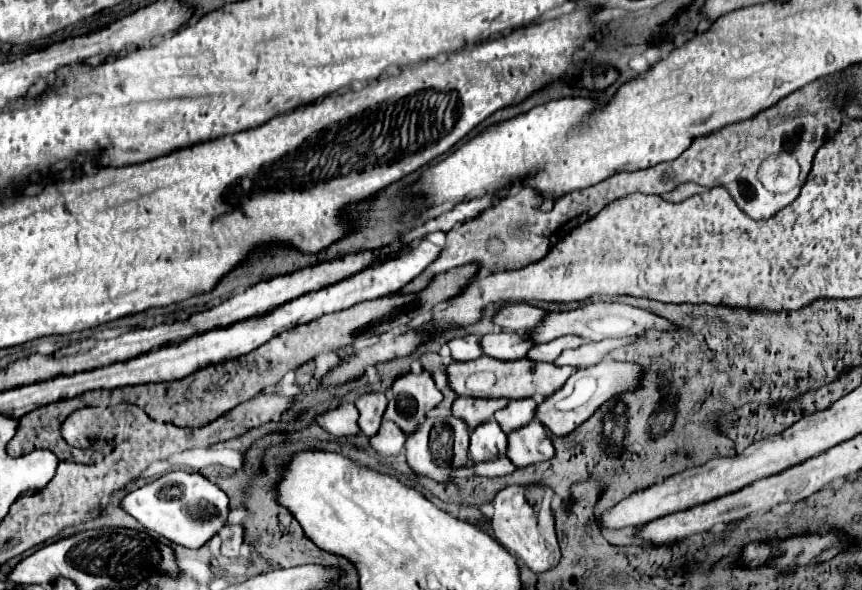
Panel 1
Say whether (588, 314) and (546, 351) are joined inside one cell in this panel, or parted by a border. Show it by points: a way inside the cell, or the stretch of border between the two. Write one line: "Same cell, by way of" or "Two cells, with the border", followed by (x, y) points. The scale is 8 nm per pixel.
Two cells, with the border (534, 346), (541, 343), (548, 343), (549, 341), (556, 339), (557, 337), (564, 337), (565, 335), (574, 335), (577, 337), (582, 337), (585, 341)

